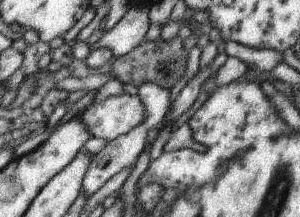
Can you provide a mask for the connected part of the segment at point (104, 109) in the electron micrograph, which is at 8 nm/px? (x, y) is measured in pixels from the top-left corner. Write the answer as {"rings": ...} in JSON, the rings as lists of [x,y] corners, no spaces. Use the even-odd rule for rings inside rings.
{"rings":[[[124,94],[92,103],[76,116],[86,120],[95,136],[114,141],[144,124],[149,119],[149,107],[140,95]]]}

